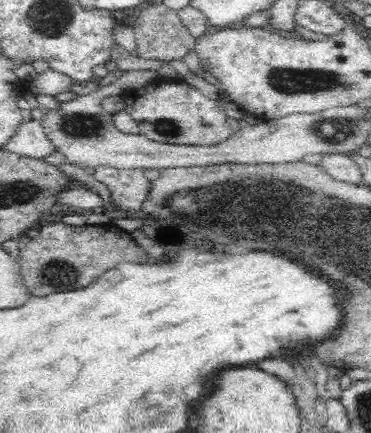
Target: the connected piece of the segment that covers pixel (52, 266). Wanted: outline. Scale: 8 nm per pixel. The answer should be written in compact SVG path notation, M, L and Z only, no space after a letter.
M59 220L53 223L42 222L39 225L38 236L31 239L24 246L19 247L19 258L17 262L25 281L25 287L30 295L36 295L36 297L48 295L48 293L62 293L62 291L82 289L82 287L90 285L96 277L100 277L100 273L116 267L120 261L132 263L150 261L149 256L134 242L130 234L121 230L109 220L104 224L84 224L82 227L72 227Z

